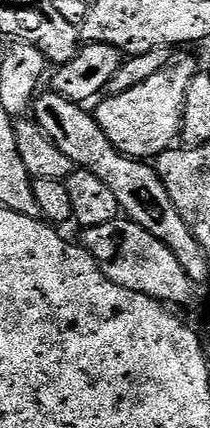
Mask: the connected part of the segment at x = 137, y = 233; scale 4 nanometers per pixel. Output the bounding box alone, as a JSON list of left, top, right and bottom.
[81,217,193,305]

